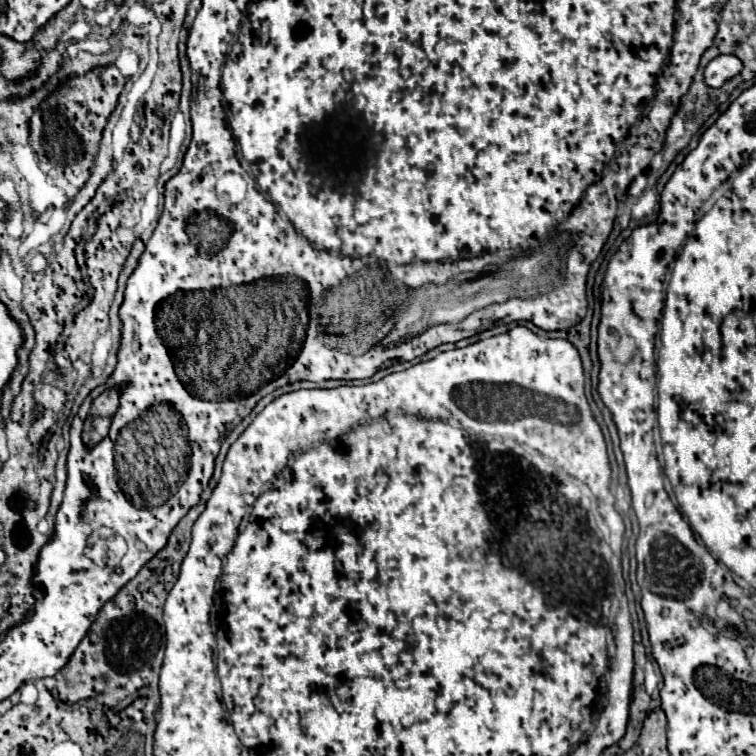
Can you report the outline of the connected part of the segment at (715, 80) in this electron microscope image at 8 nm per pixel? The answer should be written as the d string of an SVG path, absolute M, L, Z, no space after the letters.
M718 55L704 69L704 81L710 87L722 87L722 83L732 79L740 71L742 71L742 61L738 57L734 57L734 55Z

